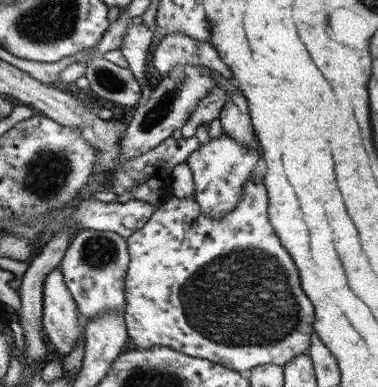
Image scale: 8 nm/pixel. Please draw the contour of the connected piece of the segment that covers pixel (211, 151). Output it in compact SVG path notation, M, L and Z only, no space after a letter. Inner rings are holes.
M223 132L220 137L200 145L186 157L186 165L190 169L194 186L194 198L200 213L210 219L222 219L236 207L236 201L242 197L242 185L254 173L254 168L261 159L256 149L246 149L244 145L230 140Z

